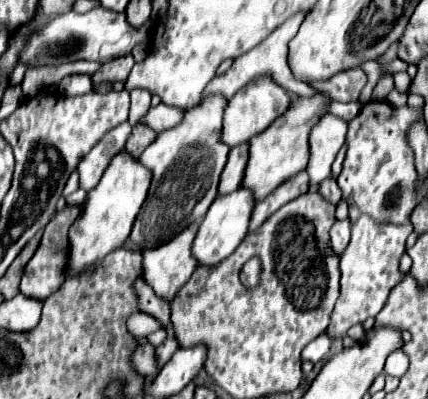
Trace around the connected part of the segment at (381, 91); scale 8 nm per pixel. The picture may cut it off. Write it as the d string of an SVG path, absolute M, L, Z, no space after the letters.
M385 75L376 85L372 100L385 100L389 92L394 88L394 81L391 75Z

